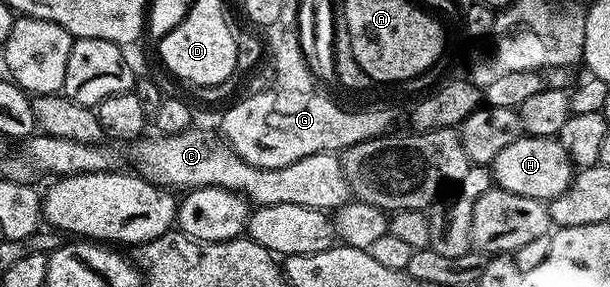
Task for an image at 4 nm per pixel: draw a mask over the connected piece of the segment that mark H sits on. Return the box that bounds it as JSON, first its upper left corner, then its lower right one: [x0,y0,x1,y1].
[490,136,574,200]

